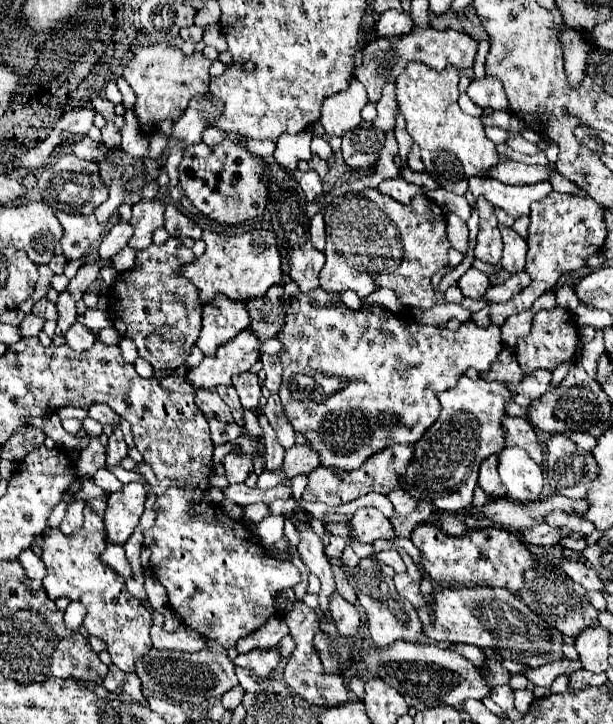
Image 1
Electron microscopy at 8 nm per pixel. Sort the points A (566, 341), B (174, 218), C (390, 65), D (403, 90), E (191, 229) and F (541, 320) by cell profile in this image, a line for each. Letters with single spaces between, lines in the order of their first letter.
A F
B E
C
D

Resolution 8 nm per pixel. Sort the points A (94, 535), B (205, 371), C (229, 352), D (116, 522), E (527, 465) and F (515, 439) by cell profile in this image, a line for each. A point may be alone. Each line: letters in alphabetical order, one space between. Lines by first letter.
A
B C
D
E
F

